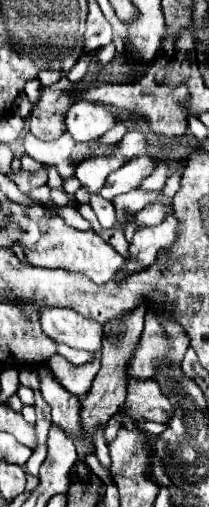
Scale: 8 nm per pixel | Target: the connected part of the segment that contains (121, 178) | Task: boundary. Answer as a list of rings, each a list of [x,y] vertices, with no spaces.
[[[135,157],[135,159],[127,161],[121,169],[113,171],[107,177],[107,181],[105,181],[105,185],[103,185],[99,195],[105,197],[105,199],[113,199],[113,197],[117,197],[121,193],[137,189],[141,185],[141,181],[155,171],[155,167],[157,165],[155,165],[153,159],[149,159],[149,157]]]

